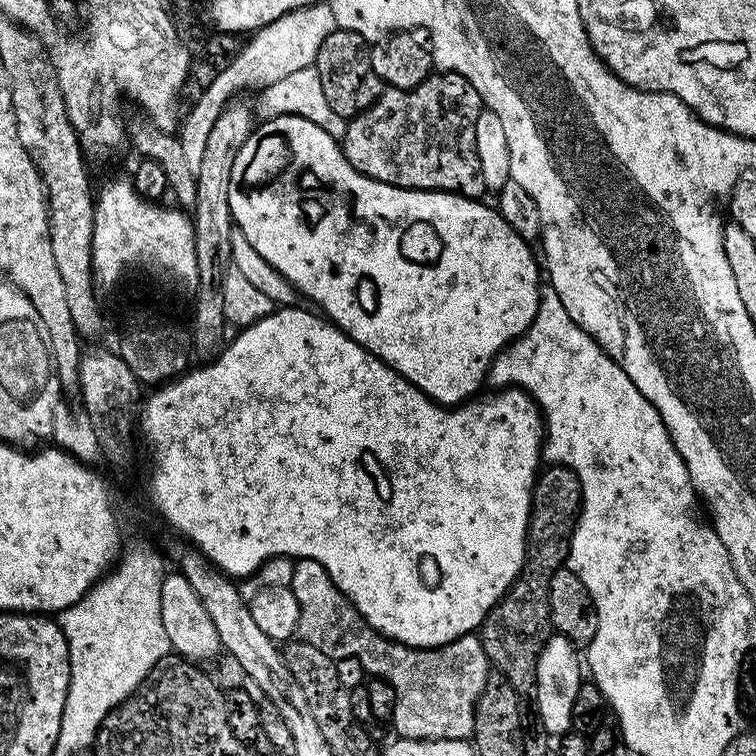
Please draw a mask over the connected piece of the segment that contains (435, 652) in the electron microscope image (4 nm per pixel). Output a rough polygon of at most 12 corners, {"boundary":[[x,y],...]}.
{"boundary":[[296,560],[299,639],[394,688],[405,740],[468,740],[490,675],[479,635],[408,648]]}

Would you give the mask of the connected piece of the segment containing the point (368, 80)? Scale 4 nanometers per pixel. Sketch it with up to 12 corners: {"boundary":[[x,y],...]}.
{"boundary":[[336,27],[314,67],[334,114],[365,112],[386,87],[369,41]]}

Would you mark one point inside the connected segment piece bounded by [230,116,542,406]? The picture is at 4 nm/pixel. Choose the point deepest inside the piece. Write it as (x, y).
(434, 284)

